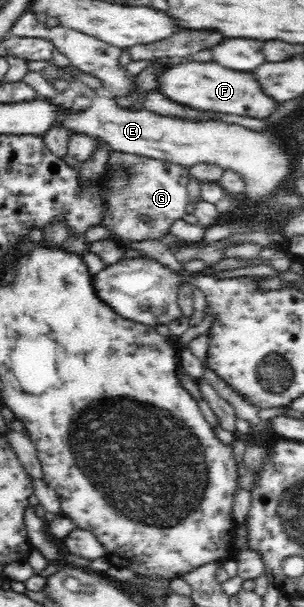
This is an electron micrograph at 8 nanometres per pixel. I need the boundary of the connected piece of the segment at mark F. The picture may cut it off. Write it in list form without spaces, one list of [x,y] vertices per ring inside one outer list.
[[[182,63],[166,68],[160,77],[160,92],[164,96],[190,108],[216,114],[234,114],[256,119],[265,119],[276,112],[278,103],[262,91],[260,83],[252,73],[240,73],[224,69],[218,63]]]

